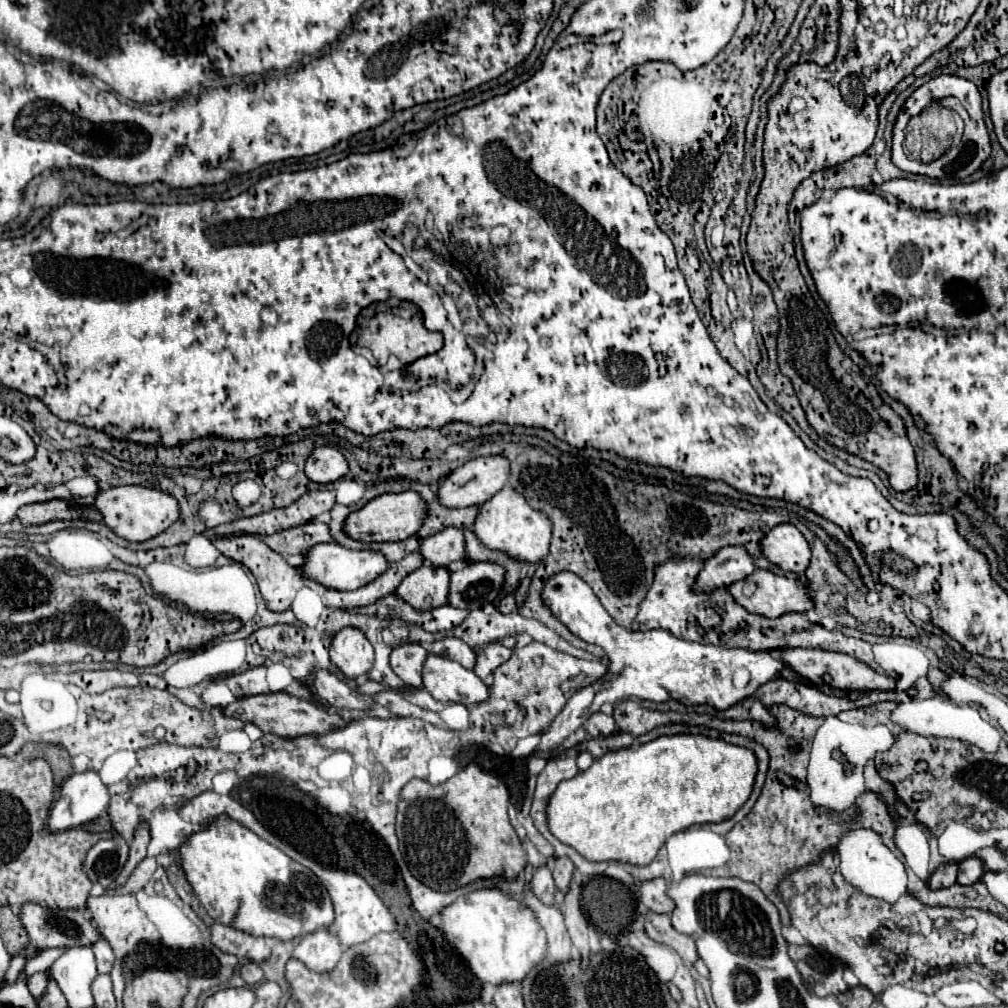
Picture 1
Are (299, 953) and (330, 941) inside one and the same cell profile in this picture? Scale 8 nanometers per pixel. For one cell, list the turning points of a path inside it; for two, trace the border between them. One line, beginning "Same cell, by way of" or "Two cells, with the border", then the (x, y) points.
Same cell, by way of (313, 940)

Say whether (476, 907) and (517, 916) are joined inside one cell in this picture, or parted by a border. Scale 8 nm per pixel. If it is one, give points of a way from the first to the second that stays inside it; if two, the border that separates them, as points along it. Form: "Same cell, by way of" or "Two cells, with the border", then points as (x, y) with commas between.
Same cell, by way of (499, 917)

